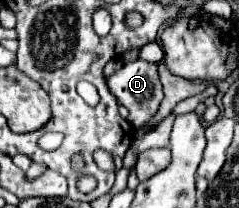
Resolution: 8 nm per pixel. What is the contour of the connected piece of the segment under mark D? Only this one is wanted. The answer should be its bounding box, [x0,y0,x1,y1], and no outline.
[108,58,164,128]

